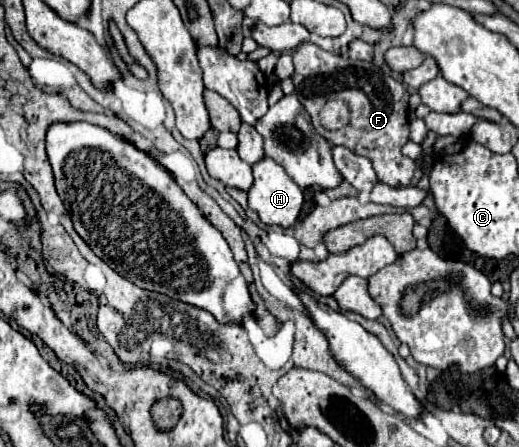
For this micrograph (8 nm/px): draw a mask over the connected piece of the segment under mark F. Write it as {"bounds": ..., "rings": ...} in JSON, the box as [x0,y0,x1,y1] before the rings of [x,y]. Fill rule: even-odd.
{"bounds":[294,42,416,186],"rings":[[[302,42],[294,52],[294,86],[296,96],[312,118],[314,130],[332,144],[346,146],[348,150],[366,156],[376,170],[380,182],[388,186],[408,186],[416,170],[416,162],[402,154],[402,146],[408,142],[408,90],[402,82],[378,70],[374,64],[366,64],[366,90],[364,90],[364,62],[352,60],[342,54],[332,54],[318,48],[312,42]],[[340,98],[350,106],[350,124],[340,130],[324,130],[320,126],[318,112],[326,100]]]}

